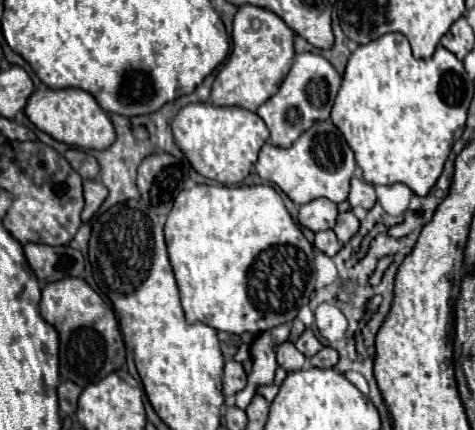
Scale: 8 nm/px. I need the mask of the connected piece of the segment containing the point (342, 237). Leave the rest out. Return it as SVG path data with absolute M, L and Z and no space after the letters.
M347 210L347 212L341 212L341 214L337 216L337 224L335 224L333 232L337 234L337 240L339 240L341 244L347 244L347 242L357 234L359 226L361 226L361 222L359 222L359 218L353 214L353 210Z

